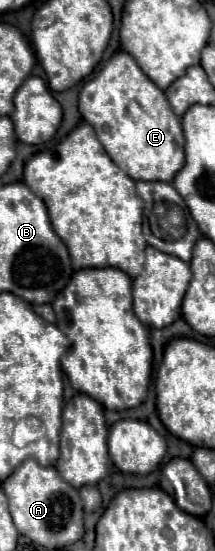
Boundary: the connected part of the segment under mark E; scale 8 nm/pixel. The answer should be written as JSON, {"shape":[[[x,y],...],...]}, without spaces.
{"shape":[[[120,50],[80,90],[82,118],[96,130],[108,156],[132,180],[172,182],[184,164],[184,134],[166,94],[138,68],[136,60]]]}

